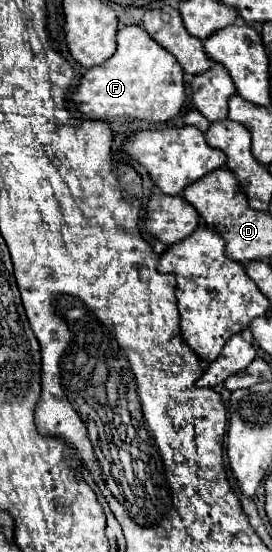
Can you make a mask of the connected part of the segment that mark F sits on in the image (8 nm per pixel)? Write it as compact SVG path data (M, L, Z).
M127 25L117 33L115 55L105 63L87 69L73 93L73 101L89 119L105 121L113 117L137 117L151 123L163 123L173 119L183 107L183 69L167 49L157 41L151 41L141 25Z

